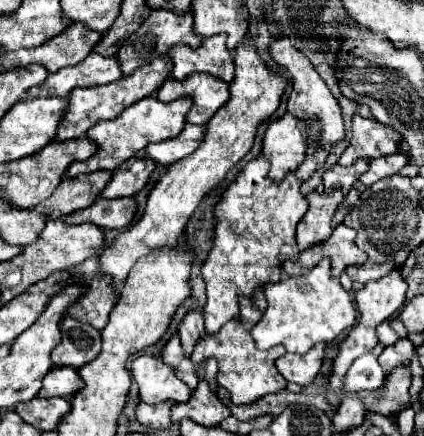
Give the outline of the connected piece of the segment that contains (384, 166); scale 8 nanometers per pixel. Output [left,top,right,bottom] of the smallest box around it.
[360,153,408,185]

